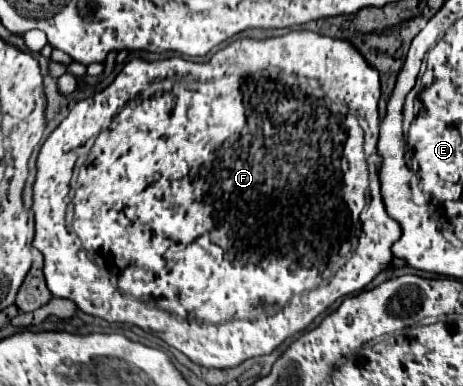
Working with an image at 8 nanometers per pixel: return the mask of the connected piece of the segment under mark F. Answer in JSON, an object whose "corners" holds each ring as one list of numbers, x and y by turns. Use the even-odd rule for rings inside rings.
{"corners":[[299,30,299,32,289,32,289,34,285,34,285,36,279,36,279,38,275,38,275,37,270,37,270,38,267,38,267,39,261,39,261,40,258,40,258,39,253,39,253,38,249,38,249,37,247,37,247,38,244,38,244,39,243,39,243,38,242,38,242,39,238,39,238,40,236,40,236,41,234,41,234,42,232,42,232,43,230,43,230,44,229,44,229,45,228,45,228,46,226,46,226,47,225,47,225,48,223,48,223,49,221,49,221,50,219,50,219,51,218,51,218,52,216,52,216,53,215,53,215,54,214,54,214,55,213,55,213,56,212,56,212,57,211,57,211,59,210,59,210,60,209,60,209,61,207,61,207,63,194,63,194,62,192,62,192,61,185,61,185,60,184,60,184,59,182,59,182,58,181,58,181,57,172,57,172,58,168,58,168,59,162,59,162,60,157,60,157,61,153,61,153,62,145,62,145,60,139,60,139,58,133,58,133,60,131,60,131,62,129,62,129,64,127,64,127,66,125,66,125,68,123,68,123,70,121,70,121,72,119,72,119,74,117,74,117,78,115,78,115,80,113,80,113,82,111,82,111,84,109,84,109,86,107,86,107,88,105,88,105,90,101,90,101,92,97,92,97,94,93,94,93,96,89,96,89,98,85,98,85,100,81,100,81,102,77,102,77,104,75,104,75,106,73,106,73,110,71,110,71,112,69,112,69,116,67,116,67,118,65,118,65,120,63,120,63,122,61,122,61,124,59,124,59,126,57,126,57,128,55,128,55,130,53,130,53,134,51,134,51,136,49,136,49,138,47,138,47,140,45,140,45,144,43,144,43,146,41,146,41,152,39,152,39,158,37,158,37,180,35,180,35,186,33,186,33,214,35,214,35,240,33,240,33,246,35,246,35,248,37,248,37,250,41,250,41,252,43,252,43,256,45,256,45,268,43,268,43,272,45,272,45,280,47,280,47,288,49,288,49,290,51,290,51,294,53,294,53,296,59,296,59,298,69,298,69,300,73,300,73,302,75,302,75,304,77,304,77,308,79,308,79,310,81,310,81,312,85,312,85,314,91,314,91,316,99,316,99,318,103,318,103,320,107,320,107,322,133,322,133,324,137,324,137,326,141,326,141,328,143,328,143,330,149,330,149,332,155,332,155,334,157,334,157,336,159,336,159,338,163,338,163,340,165,340,165,342,167,342,167,344,169,344,169,346,173,346,173,348,177,348,177,350,181,350,181,352,183,352,183,354,187,354,187,356,189,356,189,358,191,358,191,360,193,360,193,362,195,362,195,364,201,364,201,366,205,366,205,368,233,368,233,366,237,366,237,364,241,364,241,362,243,362,243,360,247,360,247,358,253,358,253,356,263,356,263,354,271,354,271,352,273,352,273,350,275,350,275,348,277,348,277,346,279,346,279,344,281,344,281,342,283,342,283,340,285,340,285,338,289,338,289,336,293,336,293,334,295,334,295,332,299,332,299,330,305,330,305,328,307,328,307,326,309,326,309,324,311,324,311,322,313,322,313,318,317,318,317,316,319,316,319,314,321,314,321,312,325,312,325,310,327,310,327,308,329,308,329,306,331,306,331,304,333,304,333,302,335,302,335,300,337,300,337,298,341,298,341,296,347,296,347,294,353,294,353,292,359,292,359,290,363,290,363,286,367,286,367,284,369,284,369,282,371,282,371,280,373,280,373,278,375,278,375,276,377,276,377,274,379,274,379,272,381,272,381,270,383,270,383,268,385,268,385,264,387,264,387,262,389,262,389,260,391,260,391,258,393,258,393,254,391,254,391,246,393,246,393,242,395,242,395,240,397,240,397,238,399,238,399,236,401,236,401,228,399,228,399,224,397,224,397,222,395,222,395,220,393,220,393,218,389,218,389,216,387,216,387,212,386,212,386,210,385,210,385,207,384,207,384,205,383,205,383,201,382,201,382,196,381,196,381,186,380,186,380,180,379,180,379,176,378,176,378,175,379,175,379,173,378,173,378,170,379,170,379,167,380,167,380,162,381,162,381,157,379,157,379,155,378,155,378,154,377,154,377,152,376,152,376,147,377,147,377,142,378,142,378,138,379,138,379,124,380,124,380,118,379,118,379,113,378,113,378,103,379,103,379,100,380,100,380,97,381,97,381,84,380,84,380,77,379,77,379,74,377,74,377,70,375,70,375,68,371,68,371,66,369,66,369,64,367,64,367,62,365,62,365,58,363,58,363,56,361,56,361,54,359,54,359,52,357,52,357,48,353,48,353,46,351,46,351,42,345,42,345,40,333,40,333,38,327,38,327,36,321,36,321,34,315,34,315,32,309,32,309,30,303,30,303,36,301,36,301,30],[247,78,251,78,251,79,253,79,253,80,257,80,257,81,258,81,258,83,259,83,259,84,257,84,257,85,256,85,256,86,251,86,251,85,250,85,250,84,249,84,249,85,246,85,246,86,243,86,243,84,245,84,245,82,249,82,249,80,247,80],[310,78,313,78,313,80,317,80,317,82,319,82,319,84,321,84,321,88,323,88,323,92,324,92,324,98,321,98,321,96,319,96,319,94,313,94,313,90,309,90,309,82,311,82,311,80,310,80],[283,85,285,85,285,86,286,86,286,87,288,87,288,88,293,88,293,87,295,87,295,85,298,85,298,88,299,88,299,87,301,87,301,88,302,88,302,89,303,89,303,87,304,87,304,89,306,89,306,90,305,90,305,93,306,93,306,92,307,92,307,94,303,94,303,98,301,98,301,96,299,96,299,98,295,98,295,96,293,96,293,92,294,92,294,91,292,91,292,92,289,92,289,96,287,96,287,88,285,88,285,86,283,86],[334,103,341,103,341,104,347,104,347,108,349,108,349,112,353,112,353,114,355,114,355,116,357,116,357,118,362,118,362,119,365,119,365,121,366,121,366,122,367,122,367,124,368,124,368,129,367,129,367,130,366,130,366,131,364,131,364,132,365,132,365,138,363,138,363,130,361,130,361,126,359,126,359,120,357,120,357,118,355,118,355,116,349,116,349,114,347,114,347,108,345,108,345,106,341,106,341,104,334,104],[271,120,273,120,273,160,271,160],[285,124,289,124,289,132,283,132,283,126,285,126],[235,142,241,142,241,146,237,146,237,150,233,150,233,144,235,144],[81,150,83,150,83,152,85,152,85,150,89,150,89,156,87,156,87,160,85,160,85,166,81,166,81,170,79,170,79,178,77,178,77,186,75,186,75,194,73,194,73,202,75,202,75,216,73,216,73,224,71,224,71,228,61,228,61,222,65,222,65,210,67,210,67,206,69,206,69,190,71,190,71,174,73,174,73,168,75,168,75,164,77,164,77,160,79,160,79,156,81,156],[367,186,369,186,369,187,370,187,370,188,369,188,369,189,377,189,377,200,374,200,374,199,371,199,371,198,369,198,369,196,367,196],[355,238,357,238,357,248,355,248,355,250,353,250,353,252,351,252,351,256,349,256,349,258,347,258,347,260,345,260,345,264,343,264,343,266,339,266,339,260,341,260,341,254,339,254,339,250,341,250,341,246,345,246,345,244,349,244,349,242,355,242],[99,254,101,254,101,256,103,256,103,258,109,258,109,262,111,262,111,266,113,266,113,268,115,268,115,270,113,270,113,272,115,272,115,278,117,278,117,284,115,284,115,278,113,278,113,276,111,276,111,274,107,274,107,270,105,270,105,266,101,266,101,262,99,262],[225,322,227,322,227,332,221,332,221,330,217,330,217,328,215,328,215,326,219,326,219,328,221,328,221,326,225,326]]}

